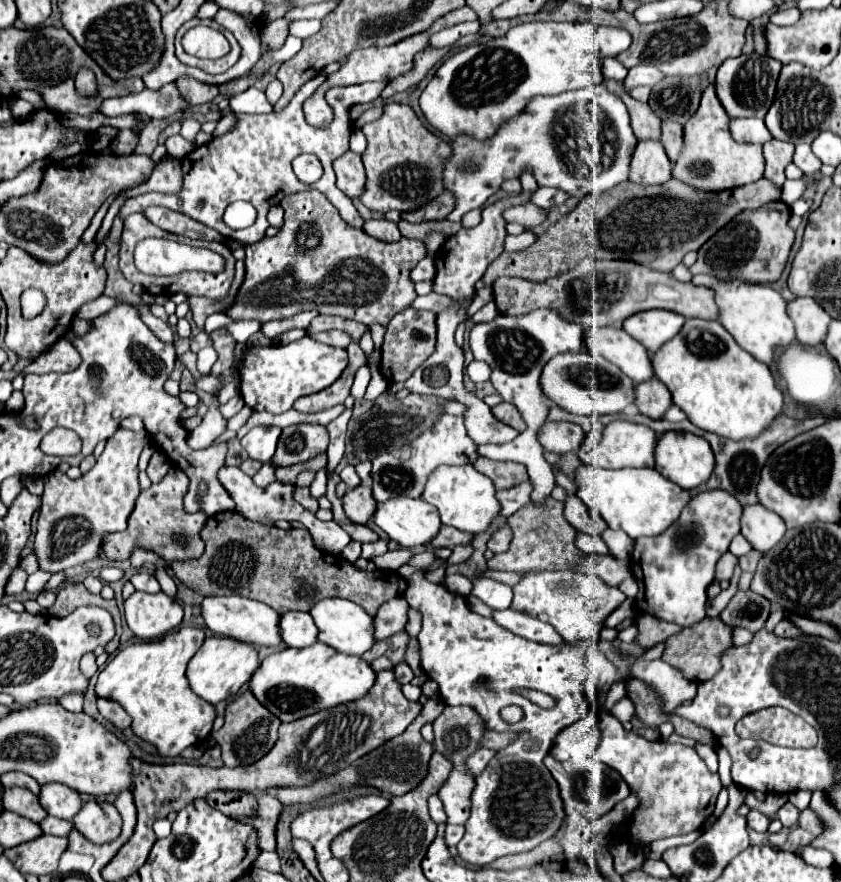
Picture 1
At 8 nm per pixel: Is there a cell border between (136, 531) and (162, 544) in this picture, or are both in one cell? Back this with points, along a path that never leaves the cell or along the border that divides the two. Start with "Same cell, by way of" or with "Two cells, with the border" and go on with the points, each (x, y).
Same cell, by way of (149, 535)

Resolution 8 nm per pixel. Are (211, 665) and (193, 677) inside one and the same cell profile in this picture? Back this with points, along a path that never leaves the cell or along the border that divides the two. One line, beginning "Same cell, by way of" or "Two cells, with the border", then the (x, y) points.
Same cell, by way of (199, 677)

